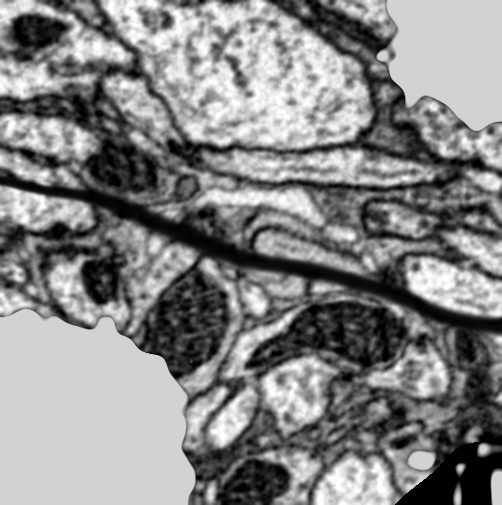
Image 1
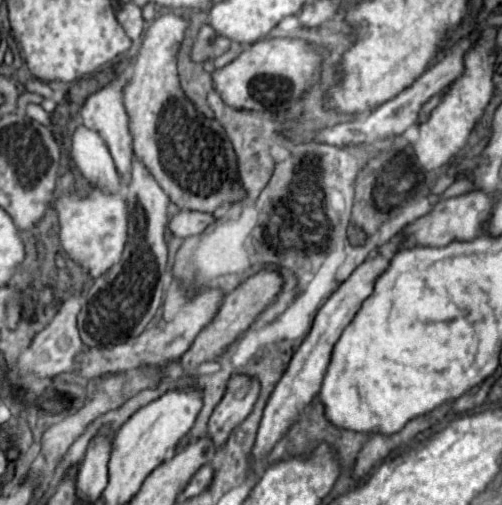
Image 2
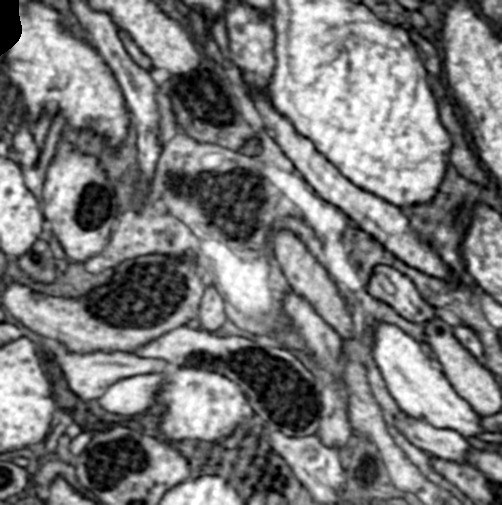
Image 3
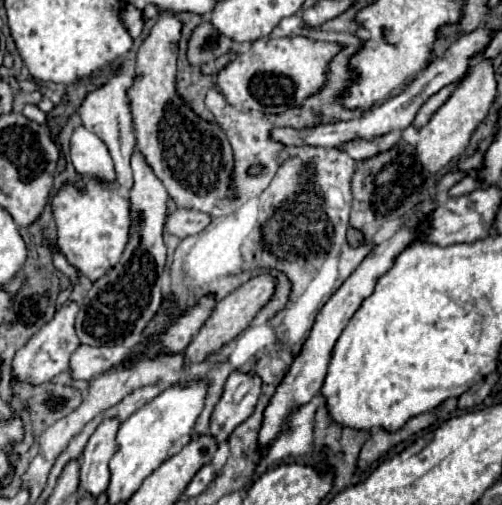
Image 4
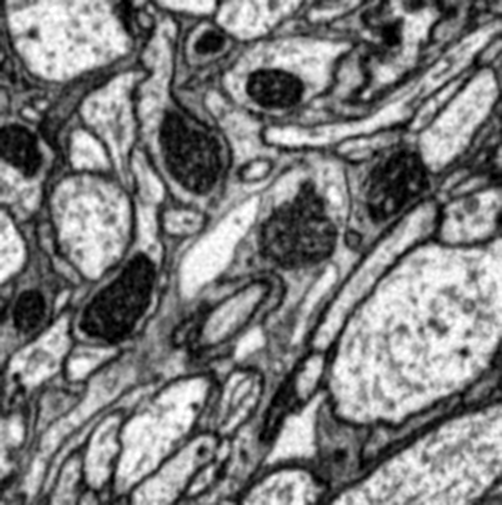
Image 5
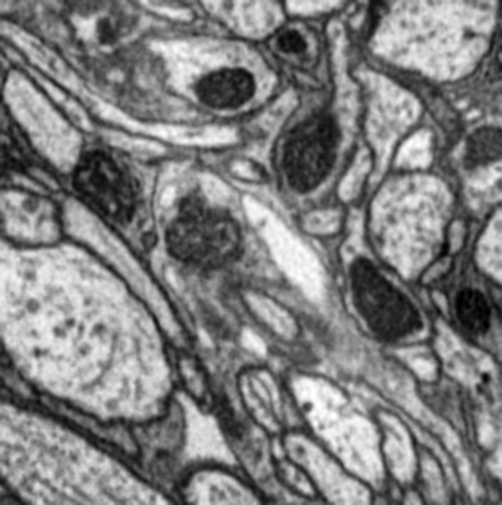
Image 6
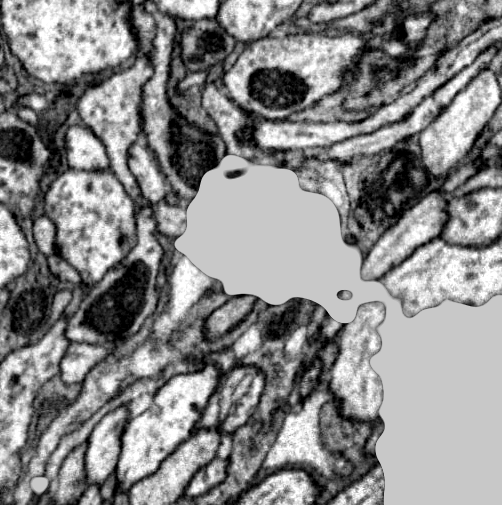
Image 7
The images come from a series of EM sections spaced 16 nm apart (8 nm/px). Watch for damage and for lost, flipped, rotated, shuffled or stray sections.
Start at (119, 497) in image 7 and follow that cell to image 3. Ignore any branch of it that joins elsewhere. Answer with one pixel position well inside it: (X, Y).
(494, 424)

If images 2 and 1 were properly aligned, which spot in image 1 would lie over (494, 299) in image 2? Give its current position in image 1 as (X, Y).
(193, 28)

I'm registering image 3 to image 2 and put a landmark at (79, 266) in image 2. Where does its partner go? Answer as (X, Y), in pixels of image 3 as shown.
(237, 424)

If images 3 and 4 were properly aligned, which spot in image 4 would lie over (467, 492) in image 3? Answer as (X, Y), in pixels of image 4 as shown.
(49, 504)

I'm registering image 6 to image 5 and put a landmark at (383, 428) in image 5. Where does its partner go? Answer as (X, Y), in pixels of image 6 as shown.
(118, 428)

